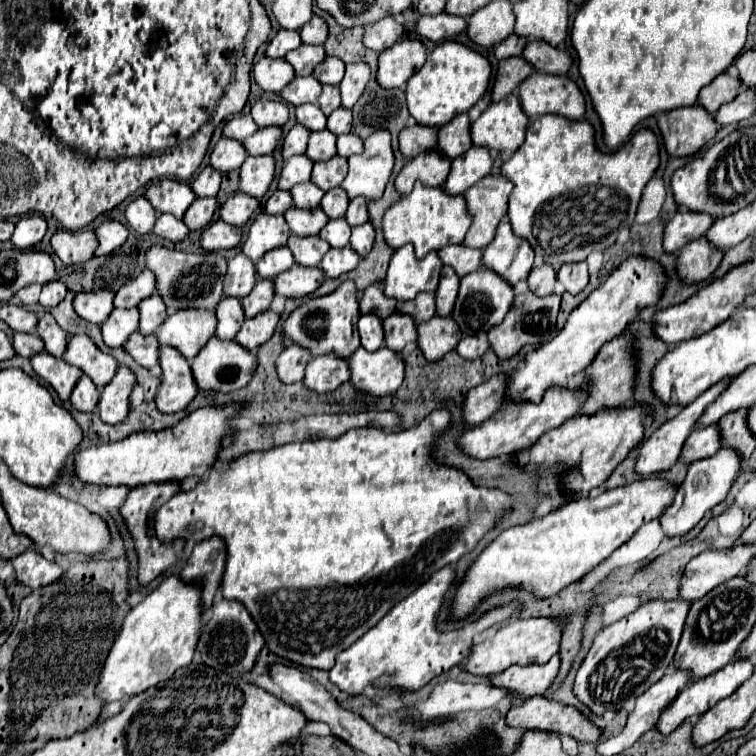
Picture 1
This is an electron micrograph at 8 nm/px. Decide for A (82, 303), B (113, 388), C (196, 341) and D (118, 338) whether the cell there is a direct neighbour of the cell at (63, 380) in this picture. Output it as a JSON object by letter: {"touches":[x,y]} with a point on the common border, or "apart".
{"A":"apart","B":"apart","C":"apart","D":"apart"}

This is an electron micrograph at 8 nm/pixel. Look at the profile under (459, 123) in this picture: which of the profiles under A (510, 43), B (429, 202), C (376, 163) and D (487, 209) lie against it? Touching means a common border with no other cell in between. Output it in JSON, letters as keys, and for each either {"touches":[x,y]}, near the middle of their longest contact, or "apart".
{"A":"apart","B":"apart","C":"apart","D":"apart"}

